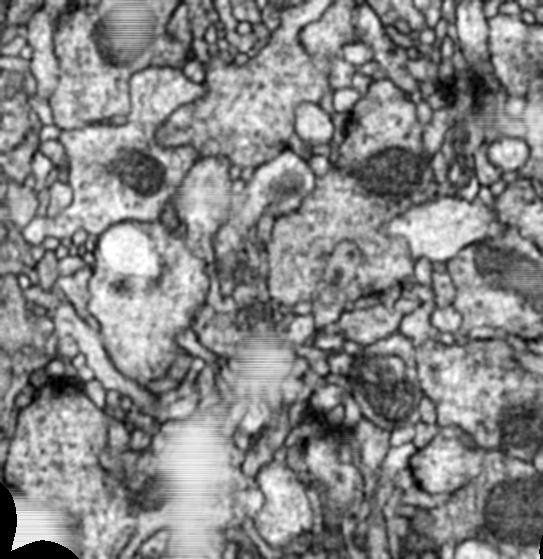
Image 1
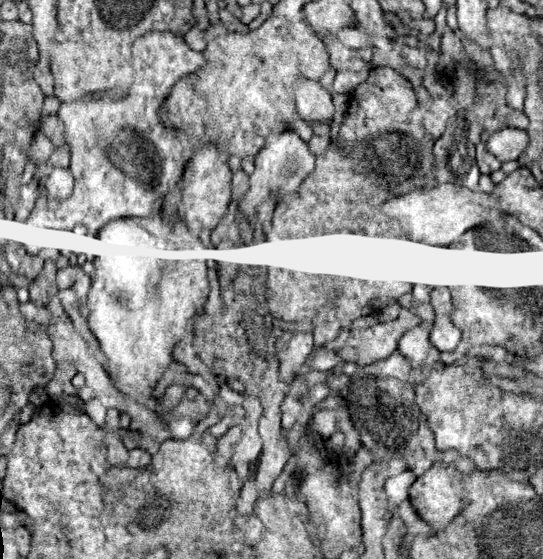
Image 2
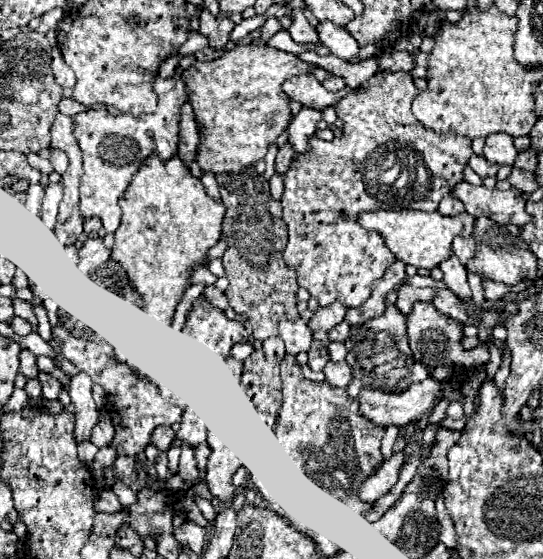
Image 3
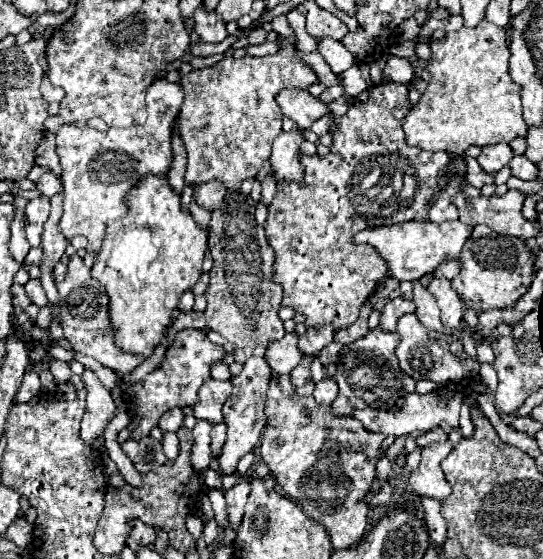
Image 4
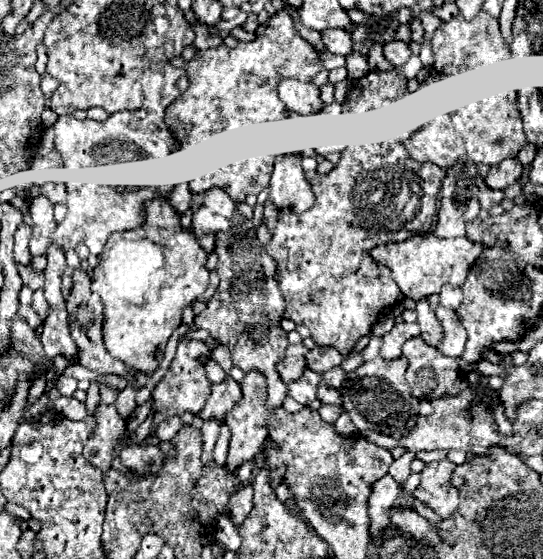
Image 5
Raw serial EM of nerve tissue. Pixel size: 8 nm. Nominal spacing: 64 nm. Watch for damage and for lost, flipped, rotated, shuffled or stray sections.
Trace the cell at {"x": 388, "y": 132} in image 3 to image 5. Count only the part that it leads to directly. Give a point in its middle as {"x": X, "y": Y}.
{"x": 331, "y": 286}

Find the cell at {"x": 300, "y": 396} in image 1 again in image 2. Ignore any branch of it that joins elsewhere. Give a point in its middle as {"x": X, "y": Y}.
{"x": 298, "y": 403}

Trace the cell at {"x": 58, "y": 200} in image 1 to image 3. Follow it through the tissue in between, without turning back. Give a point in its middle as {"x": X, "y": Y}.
{"x": 60, "y": 160}

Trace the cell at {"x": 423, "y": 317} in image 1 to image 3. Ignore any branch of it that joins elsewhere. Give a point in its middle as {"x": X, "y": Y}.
{"x": 437, "y": 341}

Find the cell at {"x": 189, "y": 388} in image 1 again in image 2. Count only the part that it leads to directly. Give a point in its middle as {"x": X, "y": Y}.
{"x": 181, "y": 428}

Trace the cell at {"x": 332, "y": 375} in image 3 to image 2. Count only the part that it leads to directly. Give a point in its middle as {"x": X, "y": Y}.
{"x": 324, "y": 424}

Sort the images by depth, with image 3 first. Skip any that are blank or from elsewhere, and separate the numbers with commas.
3, 4, 5, 2, 1

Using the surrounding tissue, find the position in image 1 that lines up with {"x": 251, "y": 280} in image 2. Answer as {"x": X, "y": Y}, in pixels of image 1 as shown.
{"x": 251, "y": 271}

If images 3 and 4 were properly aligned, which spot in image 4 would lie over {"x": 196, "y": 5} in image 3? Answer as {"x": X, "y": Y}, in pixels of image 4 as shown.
{"x": 190, "y": 12}

